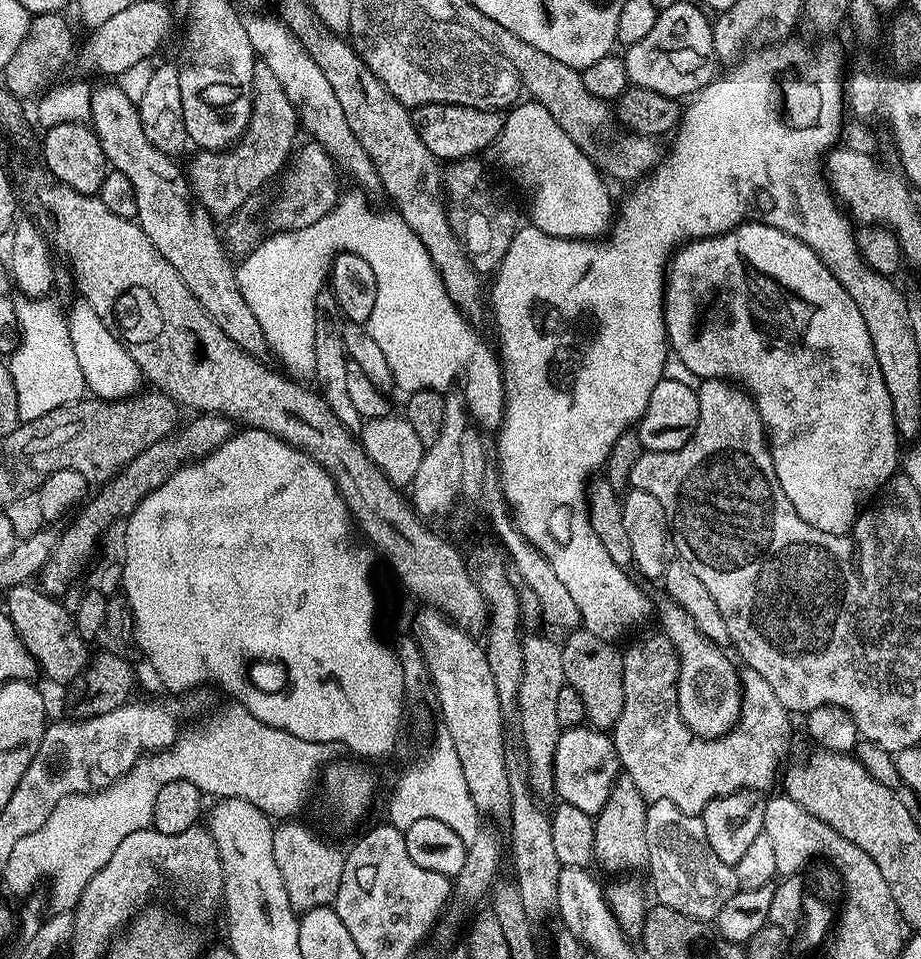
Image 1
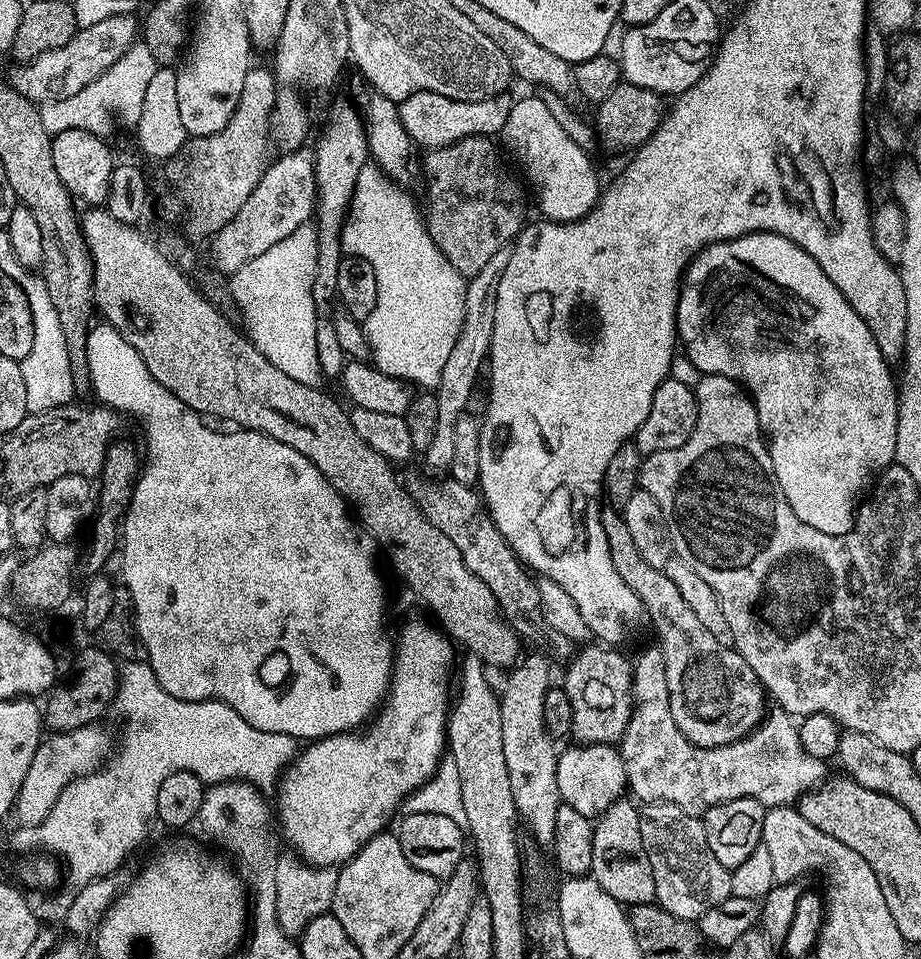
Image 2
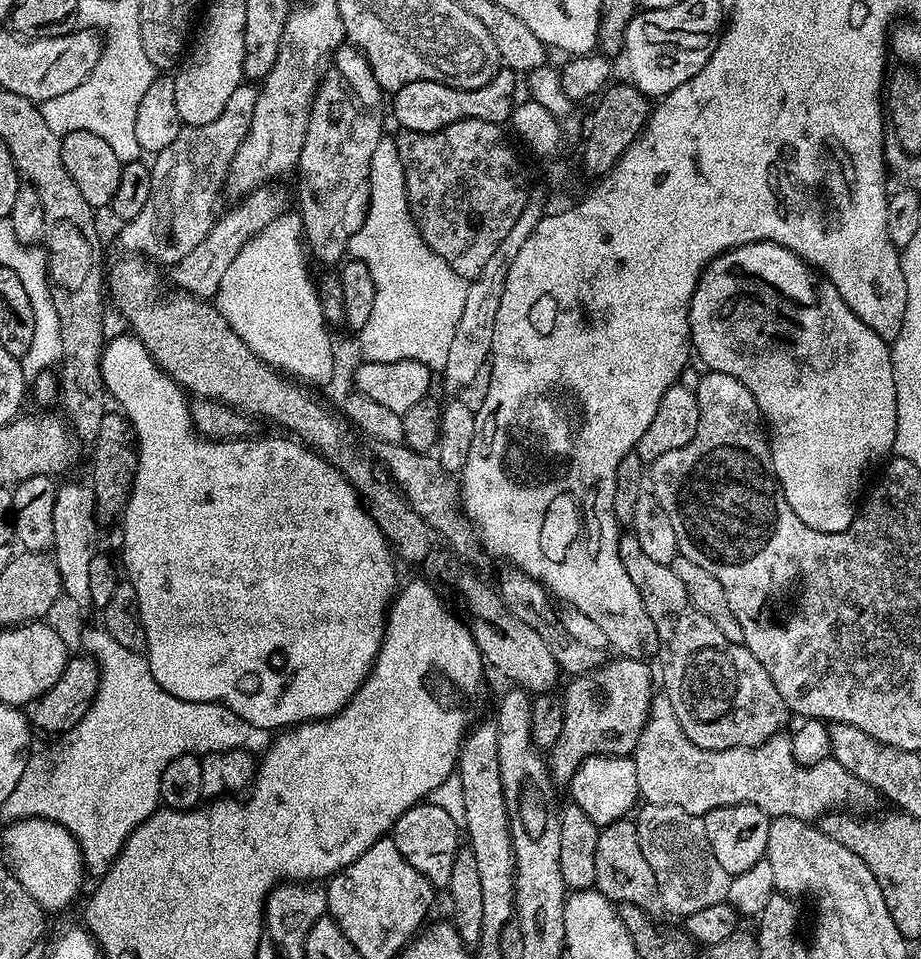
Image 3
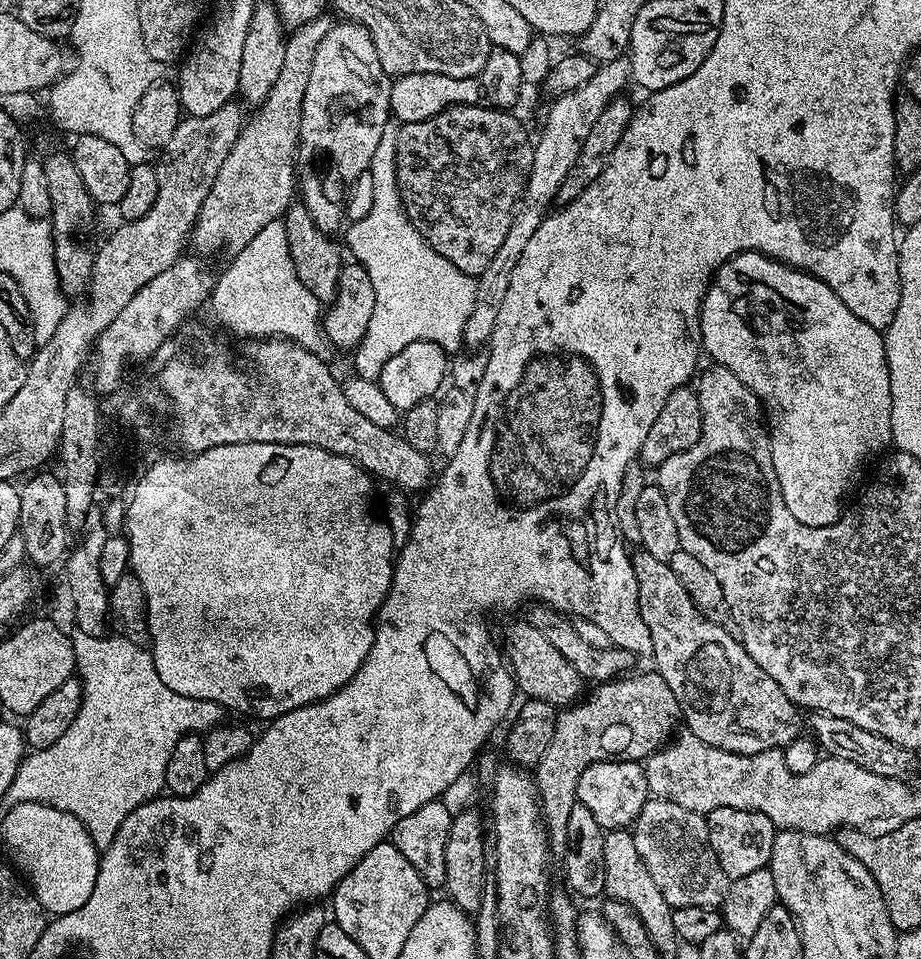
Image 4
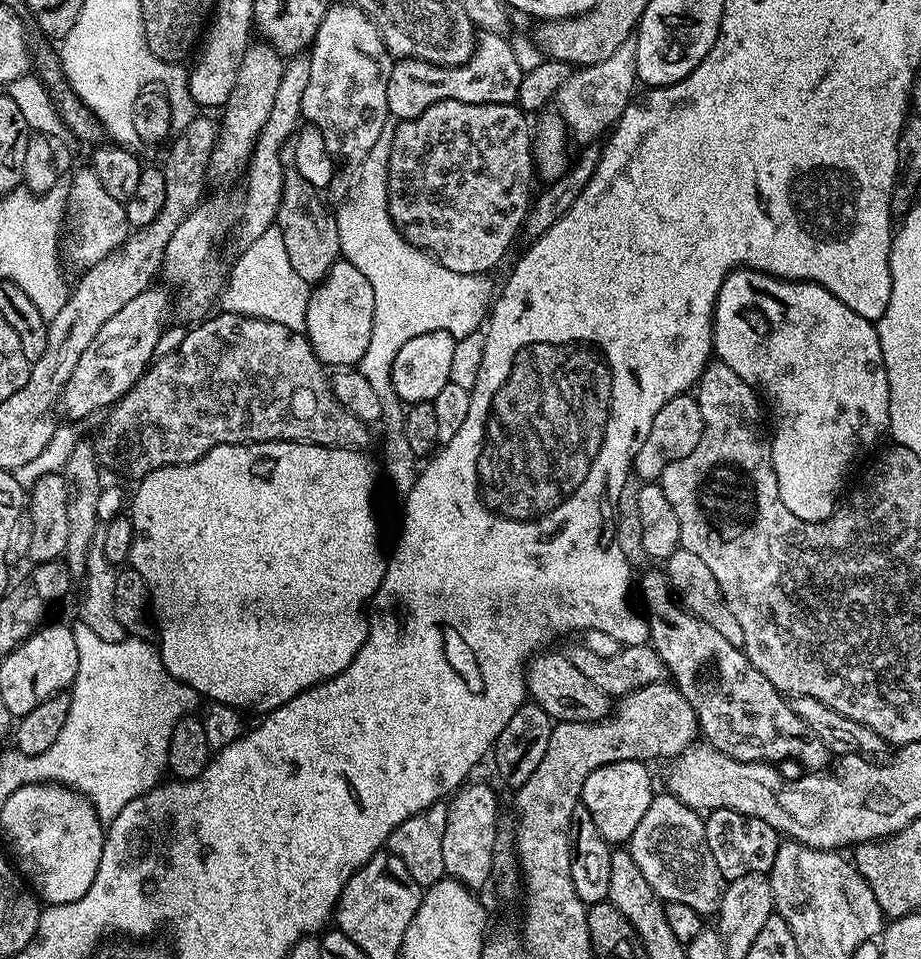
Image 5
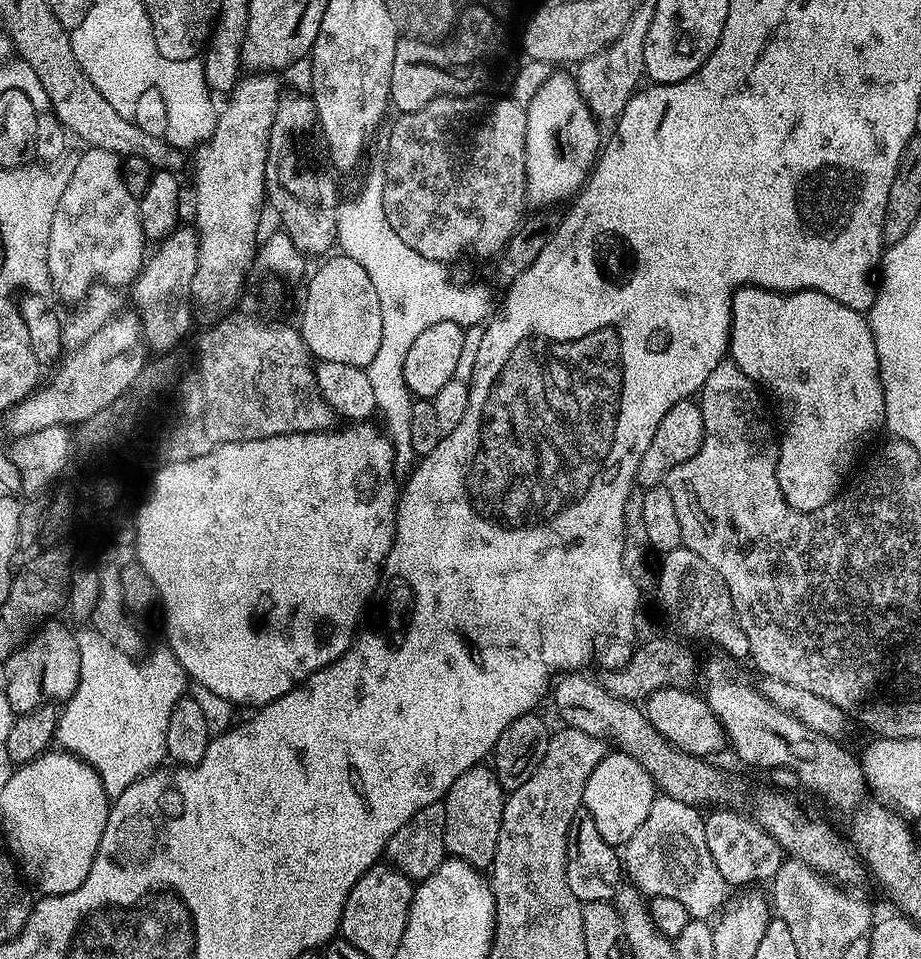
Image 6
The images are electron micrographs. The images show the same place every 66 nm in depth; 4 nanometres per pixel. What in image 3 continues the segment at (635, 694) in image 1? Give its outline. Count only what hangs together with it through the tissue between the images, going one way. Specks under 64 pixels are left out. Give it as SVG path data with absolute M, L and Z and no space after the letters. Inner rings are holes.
M656 694L652 697L652 709L648 712L648 720L640 731L636 750L631 755L634 770L638 770L638 790L640 800L650 804L669 804L686 810L686 814L694 814L701 818L710 810L718 810L722 806L749 804L758 806L770 818L789 816L809 822L819 821L825 812L837 810L868 810L878 799L876 789L862 782L846 766L842 766L831 758L818 762L818 766L802 766L796 762L792 753L792 741L787 735L770 737L753 748L727 748L726 750L702 750L702 746L694 746L690 738L680 729L678 718L672 707L668 705L668 697Z

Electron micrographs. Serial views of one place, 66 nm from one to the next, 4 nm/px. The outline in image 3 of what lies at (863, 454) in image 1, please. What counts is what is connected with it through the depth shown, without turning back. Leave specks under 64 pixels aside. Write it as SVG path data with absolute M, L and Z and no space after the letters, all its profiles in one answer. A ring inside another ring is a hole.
M763 240L757 244L743 244L723 252L704 267L700 281L696 283L688 311L690 348L695 355L696 352L700 355L701 362L705 364L703 367L707 371L730 374L730 378L738 378L738 382L742 382L746 390L754 394L754 402L760 407L763 423L770 433L774 474L784 492L786 502L790 502L790 510L794 510L794 514L798 514L798 518L802 518L802 522L806 522L806 526L814 530L841 532L846 530L856 517L858 501L865 487L864 471L872 467L875 469L896 447L896 387L892 369L892 350L889 341L874 334L874 330L870 330L870 326L866 326L866 322L859 320L854 310L850 310L850 306L842 302L842 294L834 290L830 281L820 278L817 279L817 284L812 284L812 276L814 277L813 269L781 244L771 244Z

